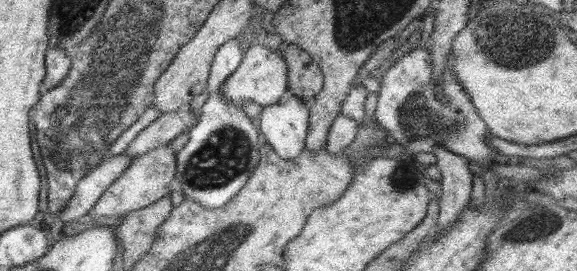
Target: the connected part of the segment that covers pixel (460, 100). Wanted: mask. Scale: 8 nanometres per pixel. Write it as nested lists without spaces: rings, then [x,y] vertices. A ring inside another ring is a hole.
[[[427,46],[411,49],[384,73],[374,120],[382,125],[385,135],[392,136],[396,143],[404,146],[412,158],[417,152],[433,152],[434,147],[440,145],[469,162],[489,163],[496,154],[487,141],[491,132],[463,86],[457,83],[453,70],[448,67],[453,62],[453,54],[449,53],[447,69],[444,70],[439,84],[443,90],[442,101],[435,95],[433,64],[429,54]]]

